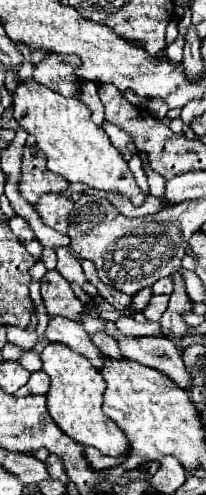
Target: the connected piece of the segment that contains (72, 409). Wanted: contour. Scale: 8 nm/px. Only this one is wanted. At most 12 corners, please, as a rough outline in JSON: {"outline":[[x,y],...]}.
{"outline":[[50,343],[56,425],[102,455],[128,453],[124,431],[102,411],[106,383],[84,355]]}

